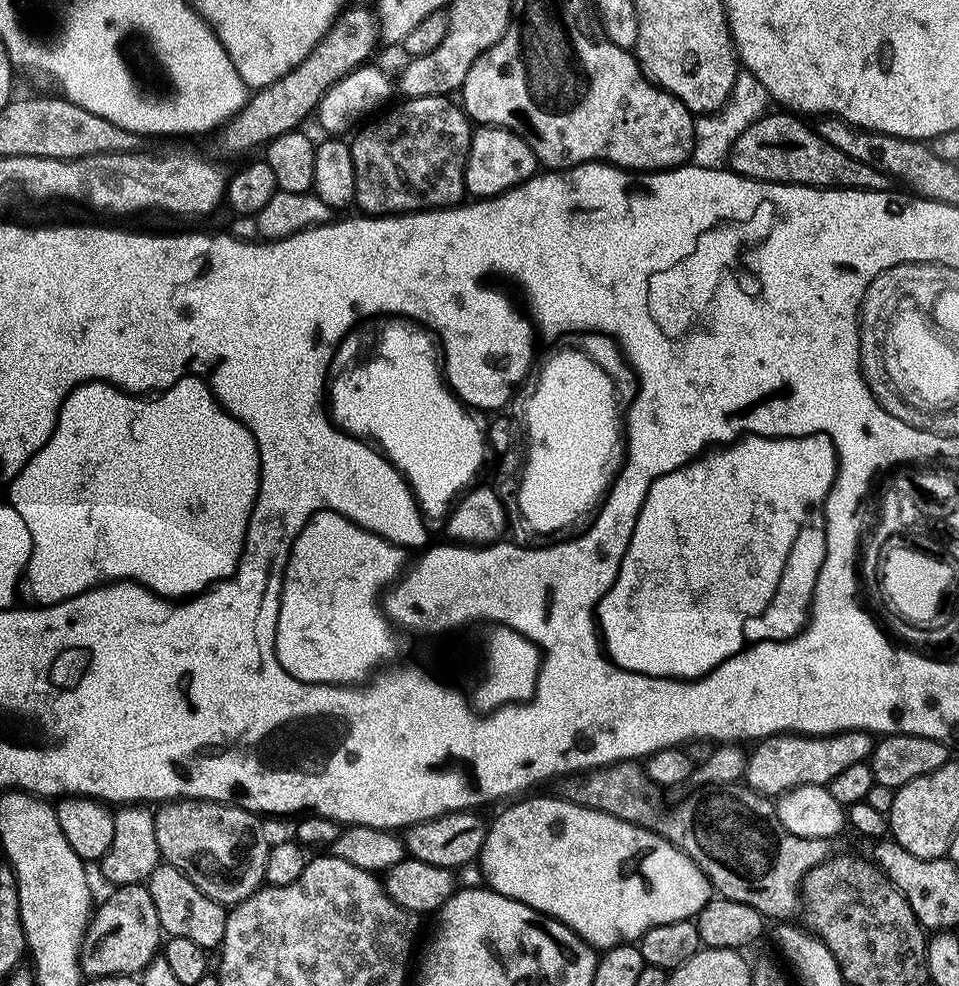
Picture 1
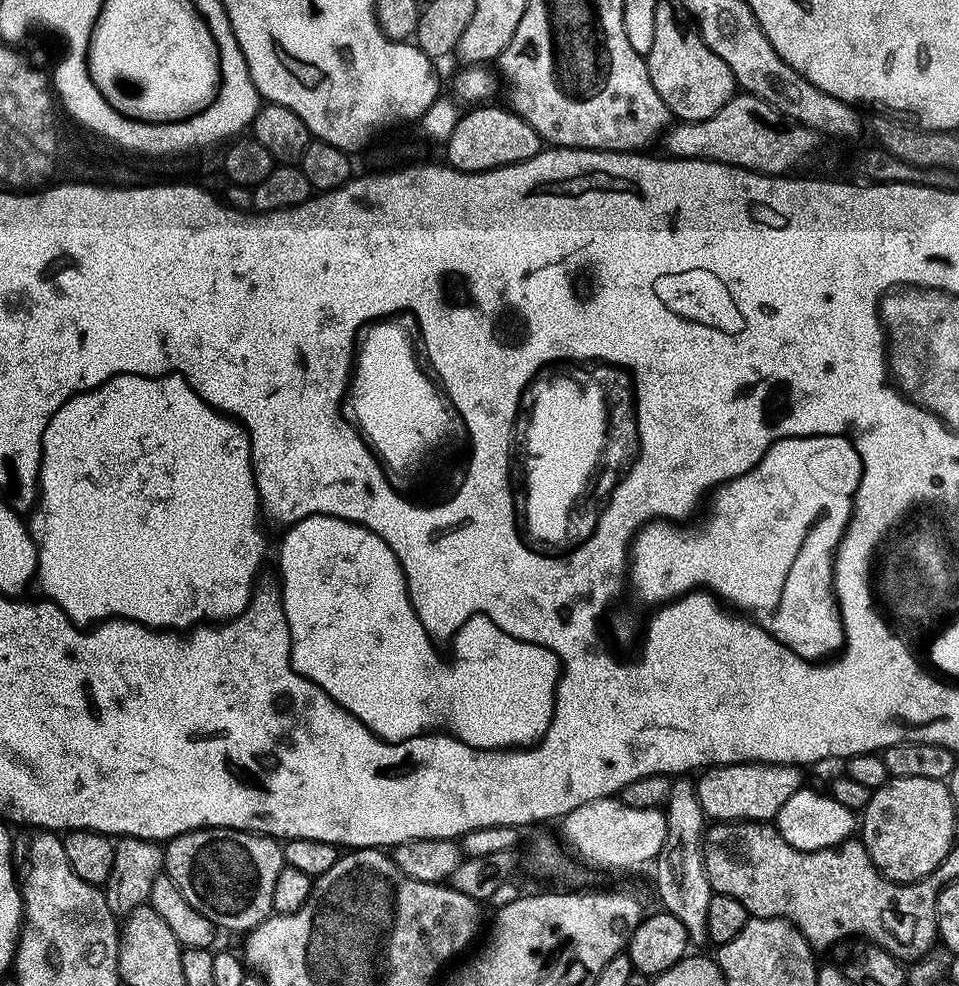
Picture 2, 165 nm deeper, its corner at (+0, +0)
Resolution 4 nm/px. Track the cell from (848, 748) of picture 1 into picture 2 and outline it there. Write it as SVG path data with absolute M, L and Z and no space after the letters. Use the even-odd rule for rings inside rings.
M718 764L699 773L695 781L698 802L705 817L712 822L725 820L759 820L761 822L775 821L779 810L786 800L802 788L804 776L799 767L794 764Z

